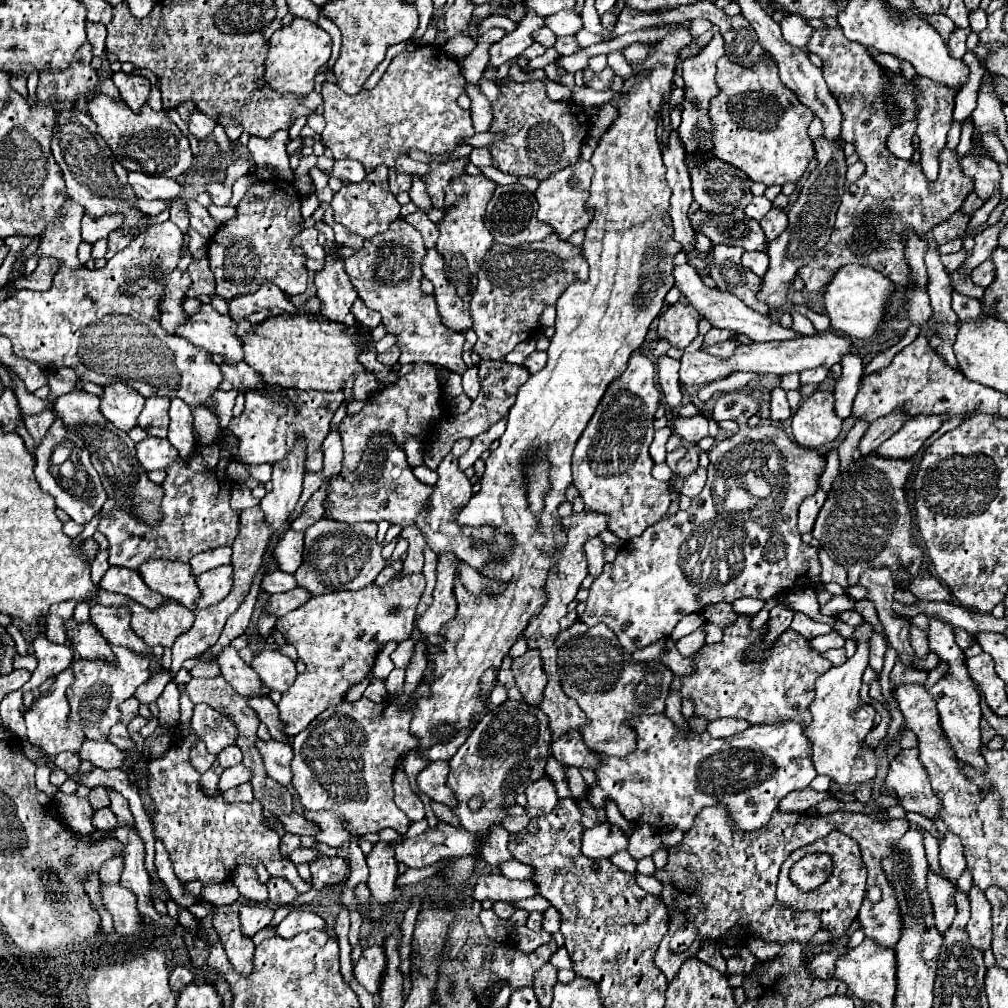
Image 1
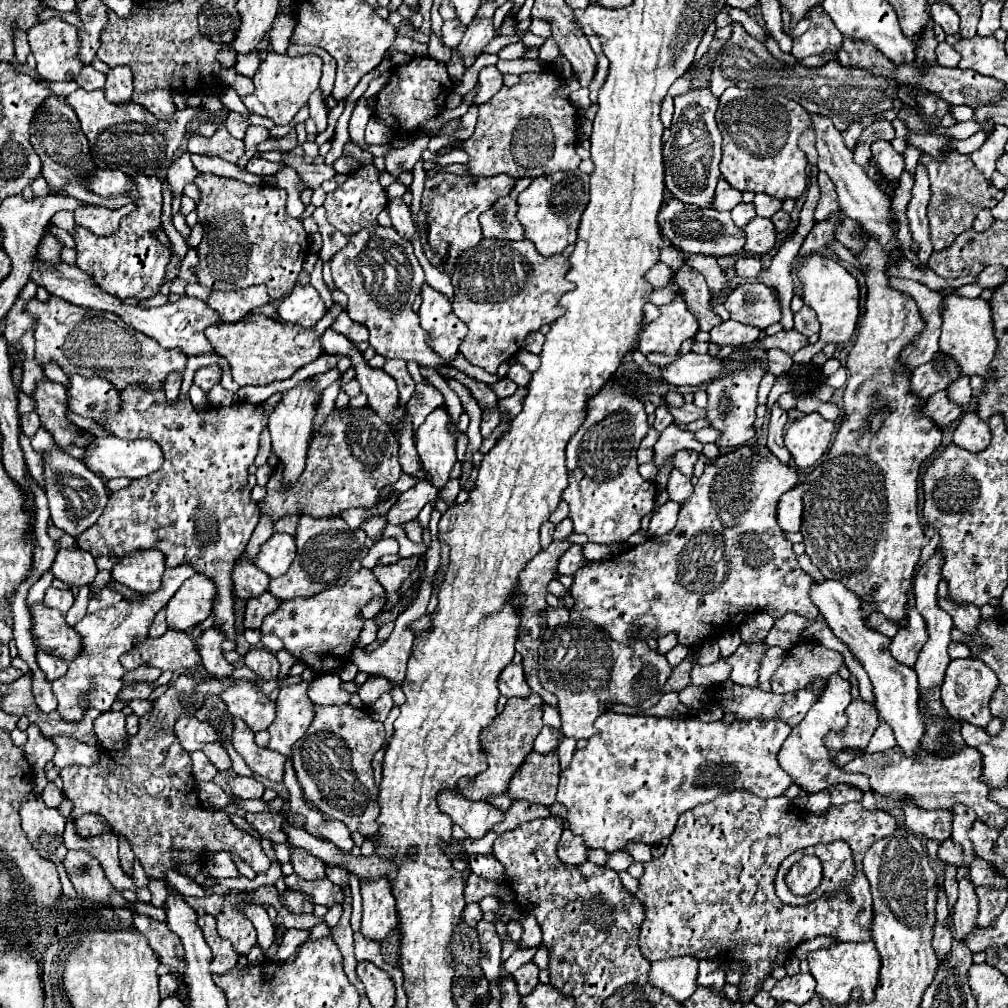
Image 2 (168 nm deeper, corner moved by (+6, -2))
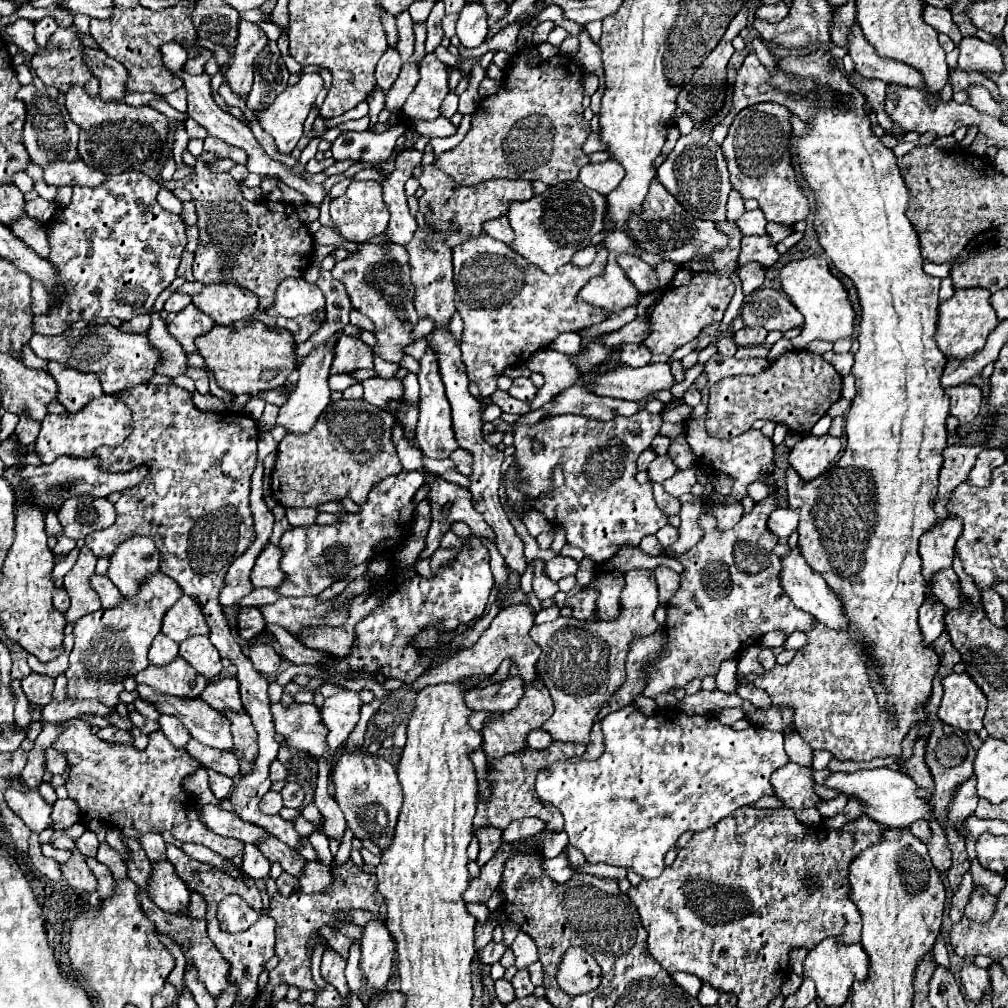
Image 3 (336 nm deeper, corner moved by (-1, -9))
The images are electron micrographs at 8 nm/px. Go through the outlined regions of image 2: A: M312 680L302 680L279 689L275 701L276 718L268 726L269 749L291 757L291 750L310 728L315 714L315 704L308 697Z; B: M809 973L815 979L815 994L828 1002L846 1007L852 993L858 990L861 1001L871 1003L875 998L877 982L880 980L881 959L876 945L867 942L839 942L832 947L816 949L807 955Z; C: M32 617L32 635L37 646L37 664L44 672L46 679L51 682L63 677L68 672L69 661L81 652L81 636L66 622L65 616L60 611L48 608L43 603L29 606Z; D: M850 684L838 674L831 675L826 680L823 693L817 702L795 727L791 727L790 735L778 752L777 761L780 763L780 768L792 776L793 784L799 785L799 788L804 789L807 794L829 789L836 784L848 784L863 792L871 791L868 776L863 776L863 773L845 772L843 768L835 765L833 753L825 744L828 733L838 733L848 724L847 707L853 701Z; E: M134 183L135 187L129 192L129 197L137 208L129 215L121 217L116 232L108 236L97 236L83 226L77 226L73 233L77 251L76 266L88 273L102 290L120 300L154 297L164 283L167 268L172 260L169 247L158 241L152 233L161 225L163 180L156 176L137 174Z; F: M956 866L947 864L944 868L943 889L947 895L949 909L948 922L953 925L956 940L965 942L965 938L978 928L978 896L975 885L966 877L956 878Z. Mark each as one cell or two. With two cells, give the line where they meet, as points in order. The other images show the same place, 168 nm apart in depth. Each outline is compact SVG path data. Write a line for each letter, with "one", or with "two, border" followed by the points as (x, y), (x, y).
A: one
B: one
C: two, border (37, 646), (48, 649), (68, 662)
D: one
E: one
F: two, border (959, 880), (957, 897), (950, 922)

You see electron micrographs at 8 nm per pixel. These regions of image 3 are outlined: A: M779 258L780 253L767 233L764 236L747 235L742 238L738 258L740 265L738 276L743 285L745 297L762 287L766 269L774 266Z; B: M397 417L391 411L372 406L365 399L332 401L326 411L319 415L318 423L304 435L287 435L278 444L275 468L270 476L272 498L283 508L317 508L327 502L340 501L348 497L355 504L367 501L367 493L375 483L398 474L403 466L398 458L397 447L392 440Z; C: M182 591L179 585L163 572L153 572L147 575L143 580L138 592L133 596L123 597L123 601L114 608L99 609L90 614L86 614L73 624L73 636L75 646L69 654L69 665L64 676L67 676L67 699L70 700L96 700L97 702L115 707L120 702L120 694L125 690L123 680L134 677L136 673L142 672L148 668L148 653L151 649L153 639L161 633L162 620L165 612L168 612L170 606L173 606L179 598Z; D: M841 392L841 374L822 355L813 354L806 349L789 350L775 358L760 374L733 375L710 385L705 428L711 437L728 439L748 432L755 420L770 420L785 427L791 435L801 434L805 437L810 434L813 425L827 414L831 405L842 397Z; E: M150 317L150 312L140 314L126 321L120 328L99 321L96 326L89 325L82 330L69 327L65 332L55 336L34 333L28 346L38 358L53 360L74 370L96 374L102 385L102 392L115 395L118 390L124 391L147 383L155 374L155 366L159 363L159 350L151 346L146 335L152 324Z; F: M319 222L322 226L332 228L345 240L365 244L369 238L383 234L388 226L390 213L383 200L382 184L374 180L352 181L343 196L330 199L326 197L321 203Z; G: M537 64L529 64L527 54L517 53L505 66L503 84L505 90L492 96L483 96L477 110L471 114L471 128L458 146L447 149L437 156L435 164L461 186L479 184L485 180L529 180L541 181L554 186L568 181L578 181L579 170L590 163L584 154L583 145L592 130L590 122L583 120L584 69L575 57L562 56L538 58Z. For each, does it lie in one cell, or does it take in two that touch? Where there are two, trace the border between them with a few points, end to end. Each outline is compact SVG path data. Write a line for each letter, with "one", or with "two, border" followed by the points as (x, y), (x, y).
A: two, border (740, 266), (754, 261), (766, 268)
B: one
C: one
D: one
E: two, border (119, 328), (128, 333), (143, 333), (145, 335)
F: two, border (330, 199), (328, 201), (328, 212), (334, 226), (340, 233)
G: one

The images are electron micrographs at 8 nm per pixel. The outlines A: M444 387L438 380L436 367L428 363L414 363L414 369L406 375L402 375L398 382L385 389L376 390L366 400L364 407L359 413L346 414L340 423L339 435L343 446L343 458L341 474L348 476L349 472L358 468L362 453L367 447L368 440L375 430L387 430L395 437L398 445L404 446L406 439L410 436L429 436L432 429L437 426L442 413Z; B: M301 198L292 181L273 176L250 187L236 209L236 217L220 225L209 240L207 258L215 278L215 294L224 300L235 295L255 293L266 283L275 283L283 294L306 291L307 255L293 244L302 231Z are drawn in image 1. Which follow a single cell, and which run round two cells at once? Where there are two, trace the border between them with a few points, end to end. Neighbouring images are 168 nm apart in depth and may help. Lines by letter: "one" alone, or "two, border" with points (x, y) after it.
A: one
B: one

